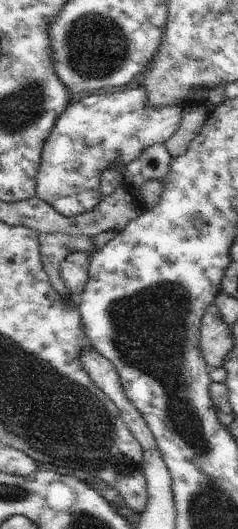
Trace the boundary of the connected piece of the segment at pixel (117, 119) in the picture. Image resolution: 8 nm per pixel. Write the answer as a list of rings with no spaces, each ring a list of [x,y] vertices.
[[[141,86],[122,92],[93,94],[78,102],[69,103],[57,119],[42,148],[42,157],[36,176],[36,196],[66,217],[92,211],[102,199],[99,185],[103,172],[109,169],[124,152],[129,154],[130,160],[139,150],[144,151],[150,146],[169,140],[182,123],[182,113],[183,108],[179,105],[150,107],[146,90]]]

